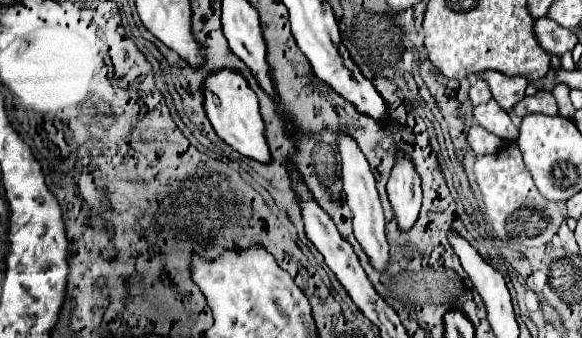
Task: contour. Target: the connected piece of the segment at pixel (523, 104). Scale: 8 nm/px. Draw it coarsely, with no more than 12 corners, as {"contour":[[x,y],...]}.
{"contour":[[539,90],[523,98],[513,112],[557,116],[557,102],[551,92]]}

